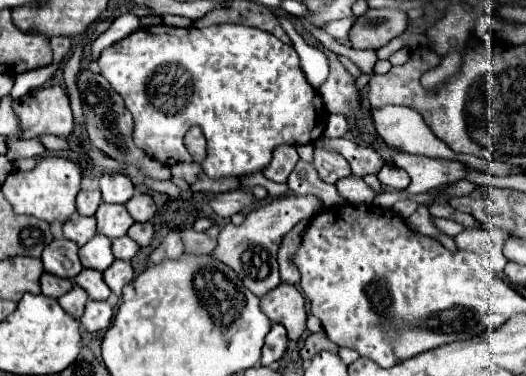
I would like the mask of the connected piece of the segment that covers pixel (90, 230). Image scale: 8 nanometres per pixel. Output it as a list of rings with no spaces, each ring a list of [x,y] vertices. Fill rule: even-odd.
[[[74,215],[64,223],[64,237],[70,241],[76,241],[78,245],[88,243],[96,235],[96,219],[94,217],[84,217],[84,215]]]

